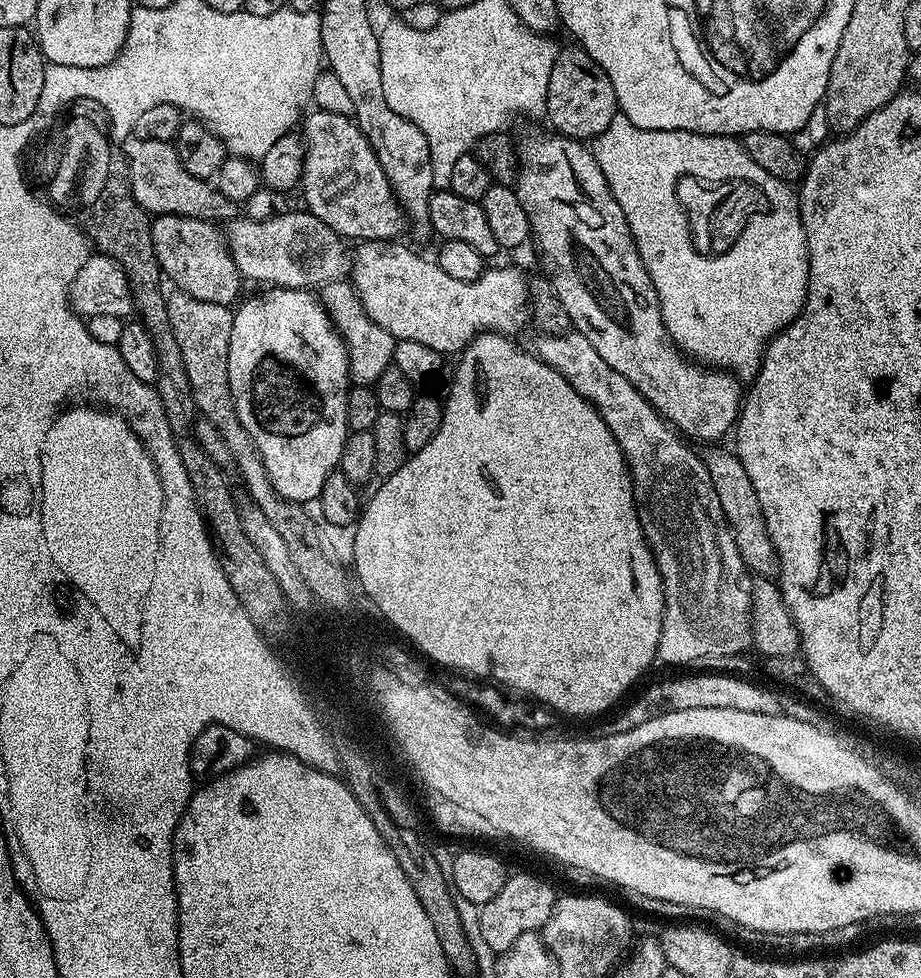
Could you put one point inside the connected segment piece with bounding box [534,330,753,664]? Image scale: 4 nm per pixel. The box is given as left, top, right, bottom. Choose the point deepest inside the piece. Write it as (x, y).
(707, 588)

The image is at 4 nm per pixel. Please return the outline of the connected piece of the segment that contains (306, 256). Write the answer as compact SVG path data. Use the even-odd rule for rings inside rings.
M307 210L300 212L284 212L271 215L267 220L249 220L237 218L227 221L226 239L228 241L228 252L234 258L241 277L245 281L257 280L260 286L272 285L277 288L302 288L305 290L315 289L345 279L350 272L350 252L346 247L343 236L339 236L322 218L318 218Z

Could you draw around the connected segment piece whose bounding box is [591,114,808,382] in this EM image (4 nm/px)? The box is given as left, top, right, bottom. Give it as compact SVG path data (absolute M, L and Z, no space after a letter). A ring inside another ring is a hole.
M618 114L610 122L610 126L606 126L606 130L602 130L602 134L596 137L591 145L591 150L602 170L602 174L606 178L606 182L610 186L610 190L614 194L614 198L618 202L618 206L622 206L622 214L626 214L630 234L634 238L634 242L638 246L638 254L646 266L646 274L650 274L650 282L654 282L654 290L658 294L658 302L662 310L662 322L666 326L670 338L676 343L676 347L685 356L695 360L701 366L727 370L739 377L741 381L751 381L760 370L760 362L764 359L764 349L768 341L799 318L806 302L806 294L808 293L808 243L806 242L804 223L800 217L800 202L797 193L793 189L791 192L788 189L791 187L785 181L774 178L774 174L766 174L766 170L762 170L762 166L758 166L758 162L754 162L754 158L750 158L750 154L746 154L743 143L735 136L703 136L697 132L679 132L678 130L642 130L629 122L623 114ZM684 176L699 177L704 182L753 184L753 186L764 192L767 200L766 210L761 211L757 216L750 217L748 225L741 232L741 236L724 252L712 255L696 252L695 246L692 244L686 214L676 197L676 187L679 180Z

